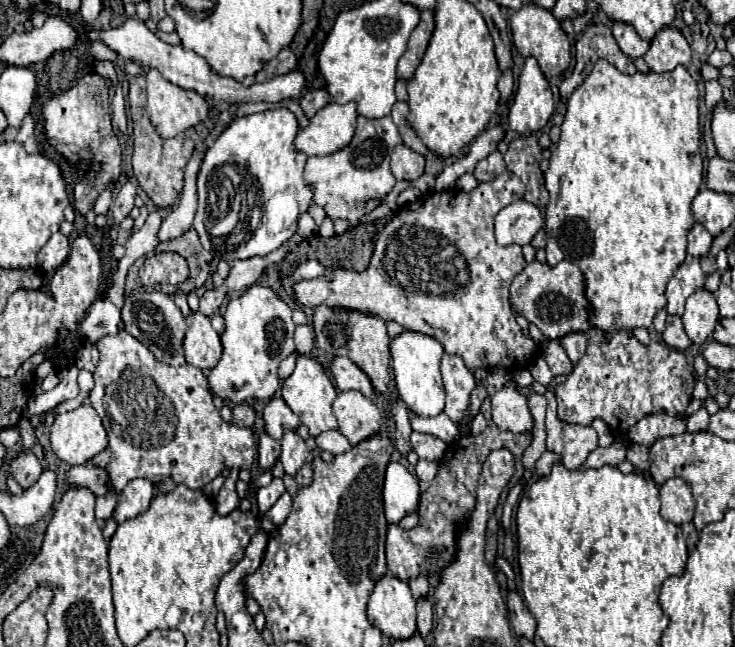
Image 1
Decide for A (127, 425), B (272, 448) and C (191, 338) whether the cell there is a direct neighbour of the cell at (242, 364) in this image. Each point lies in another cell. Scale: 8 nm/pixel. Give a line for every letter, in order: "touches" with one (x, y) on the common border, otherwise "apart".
A: touches (207, 384)
B: apart
C: touches (221, 354)

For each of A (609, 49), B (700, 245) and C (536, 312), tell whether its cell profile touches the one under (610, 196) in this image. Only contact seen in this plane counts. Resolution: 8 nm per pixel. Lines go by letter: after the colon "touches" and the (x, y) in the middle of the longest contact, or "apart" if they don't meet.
A: touches (591, 72)
B: touches (687, 239)
C: touches (583, 284)

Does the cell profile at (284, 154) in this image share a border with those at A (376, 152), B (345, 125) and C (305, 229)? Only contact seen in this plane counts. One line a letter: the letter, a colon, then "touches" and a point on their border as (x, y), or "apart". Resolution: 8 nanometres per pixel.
A: touches (306, 180)
B: touches (295, 148)
C: touches (297, 221)

